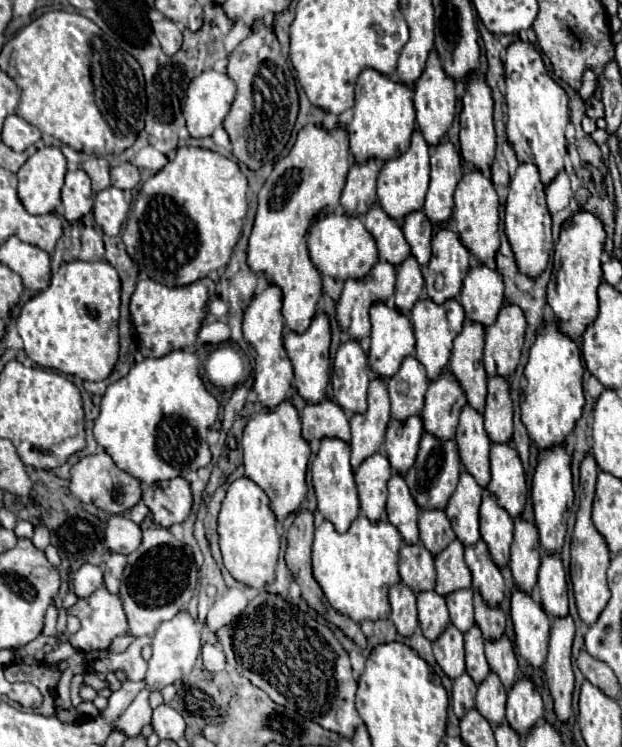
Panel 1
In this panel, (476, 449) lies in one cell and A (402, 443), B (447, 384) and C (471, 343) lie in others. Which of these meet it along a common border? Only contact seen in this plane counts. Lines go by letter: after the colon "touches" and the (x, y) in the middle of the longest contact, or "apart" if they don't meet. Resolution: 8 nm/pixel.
A: apart
B: touches (458, 421)
C: touches (474, 408)

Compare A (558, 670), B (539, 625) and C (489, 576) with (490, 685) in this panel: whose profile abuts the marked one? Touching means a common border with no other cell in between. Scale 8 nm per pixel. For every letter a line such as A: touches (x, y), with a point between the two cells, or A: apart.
A: apart
B: apart
C: apart

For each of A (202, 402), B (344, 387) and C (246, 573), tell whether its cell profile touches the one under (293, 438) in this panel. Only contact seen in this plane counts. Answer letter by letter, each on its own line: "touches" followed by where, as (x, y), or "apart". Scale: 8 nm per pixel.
A: apart
B: apart
C: touches (267, 498)

